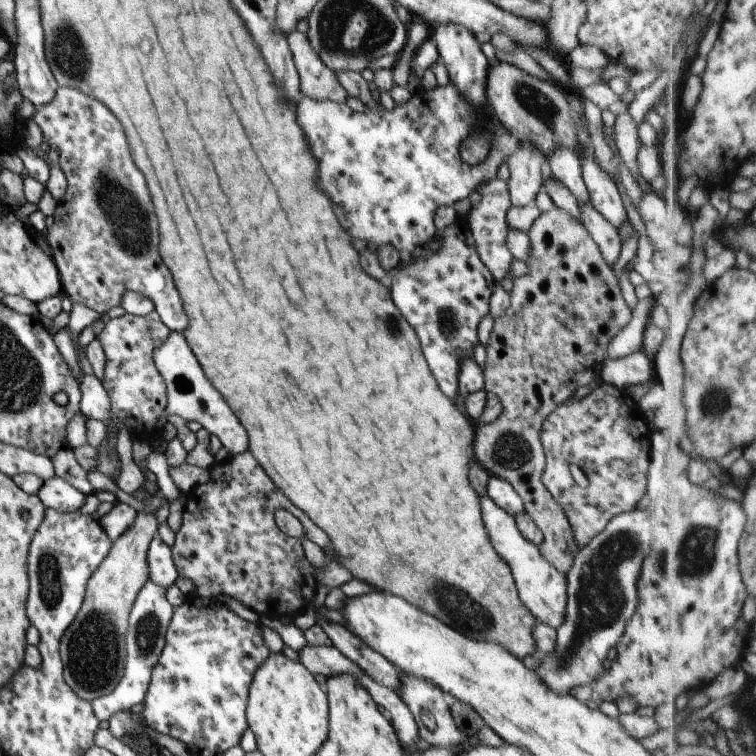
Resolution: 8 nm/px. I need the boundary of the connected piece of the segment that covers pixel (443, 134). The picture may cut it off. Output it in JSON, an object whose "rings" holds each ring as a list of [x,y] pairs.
{"rings":[[[448,83],[446,86],[438,85],[431,91],[427,91],[424,88],[422,89],[423,92],[420,92],[420,94],[416,93],[411,96],[410,102],[406,102],[406,104],[402,104],[402,106],[395,104],[390,112],[381,104],[376,108],[374,108],[374,106],[365,106],[366,112],[356,112],[356,110],[350,109],[346,103],[336,104],[336,102],[312,100],[312,98],[306,96],[302,98],[302,100],[298,102],[298,106],[296,106],[296,120],[298,120],[298,124],[300,124],[300,128],[302,128],[304,136],[306,136],[306,142],[308,142],[308,146],[310,146],[312,156],[314,156],[316,162],[318,162],[318,174],[316,174],[318,188],[332,200],[332,210],[334,210],[338,222],[342,224],[342,228],[344,228],[352,238],[358,238],[358,240],[364,240],[364,242],[367,243],[372,242],[372,244],[377,244],[378,247],[382,246],[382,244],[392,244],[394,248],[400,250],[402,255],[409,254],[415,249],[424,247],[435,236],[434,216],[436,216],[436,210],[438,210],[440,206],[454,206],[458,200],[468,198],[480,184],[484,184],[484,180],[494,180],[494,178],[497,177],[498,167],[504,162],[504,156],[502,156],[502,152],[500,152],[500,148],[498,148],[496,144],[498,144],[502,138],[507,141],[513,138],[512,134],[504,128],[504,124],[500,124],[500,120],[497,120],[489,113],[490,134],[492,134],[492,138],[490,138],[490,154],[488,154],[488,158],[486,158],[484,162],[480,162],[480,164],[476,164],[476,166],[466,164],[466,162],[462,160],[462,156],[460,156],[460,144],[470,136],[471,131],[478,128],[478,122],[480,122],[478,114],[470,108],[468,100],[466,100],[464,96],[460,96],[460,92],[456,90],[454,84]]]}

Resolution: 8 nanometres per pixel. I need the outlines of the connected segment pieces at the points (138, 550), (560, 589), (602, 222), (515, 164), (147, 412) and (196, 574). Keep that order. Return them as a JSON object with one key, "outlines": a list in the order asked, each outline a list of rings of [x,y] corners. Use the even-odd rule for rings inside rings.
{"outlines":[[[[138,512],[134,524],[112,542],[108,556],[90,576],[76,618],[60,640],[64,680],[80,698],[92,702],[120,684],[126,666],[129,614],[140,588],[149,580],[148,547],[159,527],[156,512]]],[[[488,495],[480,499],[480,508],[482,508],[488,538],[494,546],[496,554],[502,557],[502,560],[508,564],[508,568],[512,571],[522,604],[536,618],[538,623],[547,624],[558,630],[566,620],[568,593],[565,575],[558,572],[552,564],[547,562],[542,556],[538,545],[526,540],[520,534],[515,523],[515,517],[510,516],[508,512],[504,512],[502,508],[496,506]]],[[[588,200],[586,204],[580,205],[580,220],[584,224],[584,228],[588,230],[588,234],[592,236],[594,242],[598,244],[604,260],[612,267],[616,264],[620,256],[620,247],[622,240],[618,230],[592,206],[592,202]]],[[[519,142],[507,163],[511,177],[507,181],[510,202],[514,206],[534,204],[543,187],[542,166],[549,162],[544,152],[534,148],[530,142]]],[[[154,310],[146,316],[130,313],[105,322],[97,339],[105,354],[104,388],[110,400],[110,422],[116,428],[126,428],[151,447],[169,434],[168,428],[158,428],[158,420],[165,417],[167,386],[154,364],[154,350],[162,346],[171,330]]],[[[246,450],[246,452],[242,452],[242,454],[236,454],[236,456],[230,456],[226,461],[220,462],[220,464],[216,464],[216,462],[214,462],[214,465],[210,466],[209,481],[204,484],[197,484],[196,487],[192,487],[192,490],[189,490],[185,495],[189,501],[184,507],[182,524],[180,530],[175,534],[175,542],[172,544],[171,549],[173,561],[176,565],[176,570],[178,571],[178,576],[191,580],[196,586],[196,592],[200,597],[217,598],[220,595],[227,595],[240,601],[242,604],[245,604],[248,608],[251,608],[259,615],[273,619],[294,618],[295,614],[298,614],[300,611],[304,610],[308,604],[313,602],[318,588],[316,578],[314,578],[314,567],[310,564],[310,561],[308,561],[304,554],[302,542],[300,542],[298,538],[292,538],[286,535],[276,525],[274,514],[276,510],[280,509],[292,512],[292,514],[302,523],[306,532],[306,538],[309,538],[312,542],[316,542],[316,544],[322,548],[322,552],[324,552],[325,556],[332,562],[336,562],[336,564],[338,564],[336,552],[332,552],[332,546],[328,544],[328,536],[326,536],[320,528],[316,528],[316,524],[312,524],[312,520],[308,518],[307,514],[300,512],[300,510],[298,510],[298,508],[296,508],[296,506],[286,498],[286,495],[276,486],[276,484],[274,484],[274,481],[268,476],[268,474],[266,474],[264,468],[260,466],[260,462],[252,456],[252,452],[250,452],[250,450]]]]}

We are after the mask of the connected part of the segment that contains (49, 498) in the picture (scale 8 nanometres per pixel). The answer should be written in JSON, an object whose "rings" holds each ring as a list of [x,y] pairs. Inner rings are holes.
{"rings":[[[56,476],[43,481],[37,495],[45,508],[68,513],[76,513],[80,510],[87,497],[82,492],[78,492],[72,484]]]}

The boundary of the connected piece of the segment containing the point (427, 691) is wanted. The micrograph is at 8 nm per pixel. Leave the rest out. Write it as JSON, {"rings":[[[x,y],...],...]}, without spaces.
{"rings":[[[400,671],[400,682],[402,684],[400,684],[400,688],[396,692],[404,700],[404,704],[408,706],[408,710],[412,712],[420,738],[426,740],[432,746],[438,746],[438,748],[440,746],[444,746],[444,748],[456,748],[456,746],[466,744],[468,736],[462,734],[460,728],[456,726],[456,722],[454,722],[451,714],[451,700],[446,692],[442,692],[434,682],[424,680],[420,676],[406,674],[406,672]]]}

